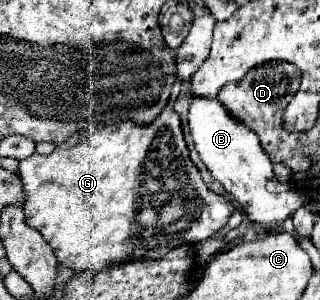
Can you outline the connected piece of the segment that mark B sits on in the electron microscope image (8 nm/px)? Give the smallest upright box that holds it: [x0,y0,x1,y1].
[189,97,303,233]

